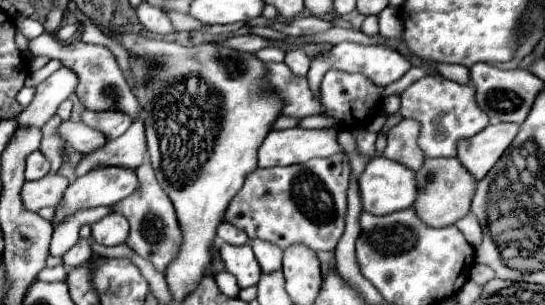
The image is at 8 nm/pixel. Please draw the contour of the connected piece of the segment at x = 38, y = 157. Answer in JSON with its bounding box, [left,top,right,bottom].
[25,150,51,180]

